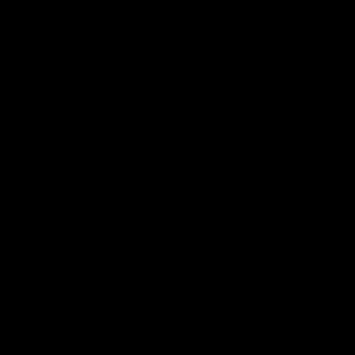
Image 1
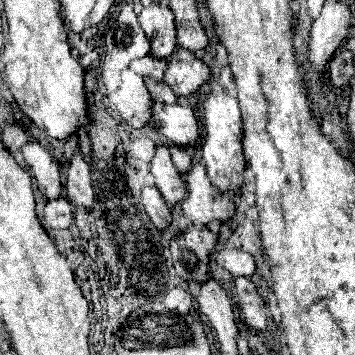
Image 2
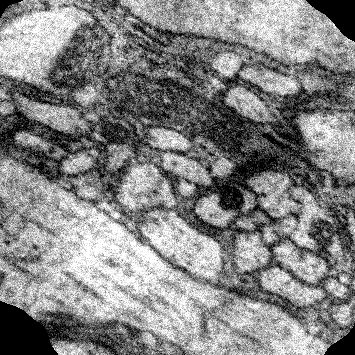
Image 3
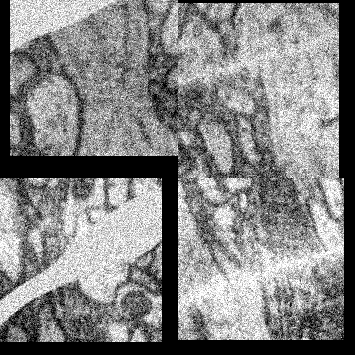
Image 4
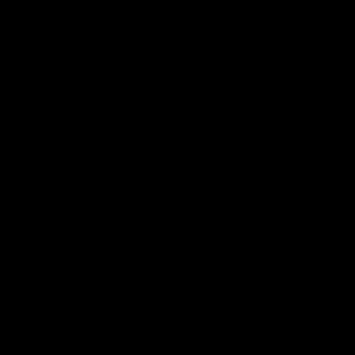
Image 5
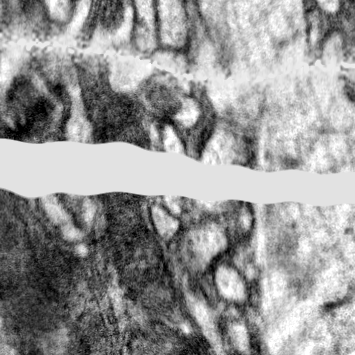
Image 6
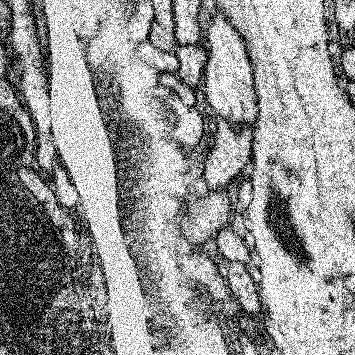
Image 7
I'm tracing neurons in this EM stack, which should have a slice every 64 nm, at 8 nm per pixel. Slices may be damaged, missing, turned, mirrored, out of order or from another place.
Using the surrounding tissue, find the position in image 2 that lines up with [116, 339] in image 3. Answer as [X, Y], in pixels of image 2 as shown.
[339, 116]

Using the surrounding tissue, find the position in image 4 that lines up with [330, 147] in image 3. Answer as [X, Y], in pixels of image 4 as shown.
[21, 247]

